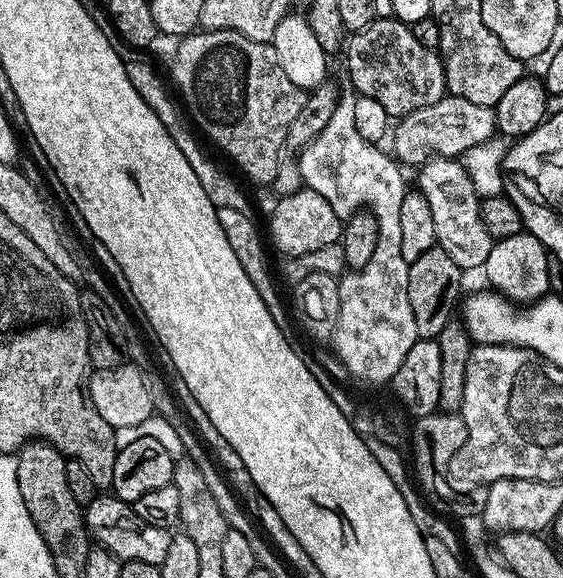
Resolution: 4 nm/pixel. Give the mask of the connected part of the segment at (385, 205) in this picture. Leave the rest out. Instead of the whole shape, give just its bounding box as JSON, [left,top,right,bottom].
[296,104,408,264]

